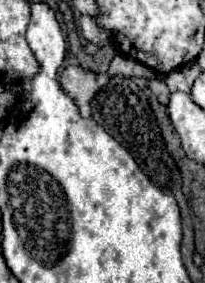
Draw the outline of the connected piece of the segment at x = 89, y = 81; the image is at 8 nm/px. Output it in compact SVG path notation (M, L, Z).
M68 66L60 76L60 84L64 86L66 94L78 104L80 114L88 118L92 114L92 100L108 84L108 76L82 70L80 66Z

